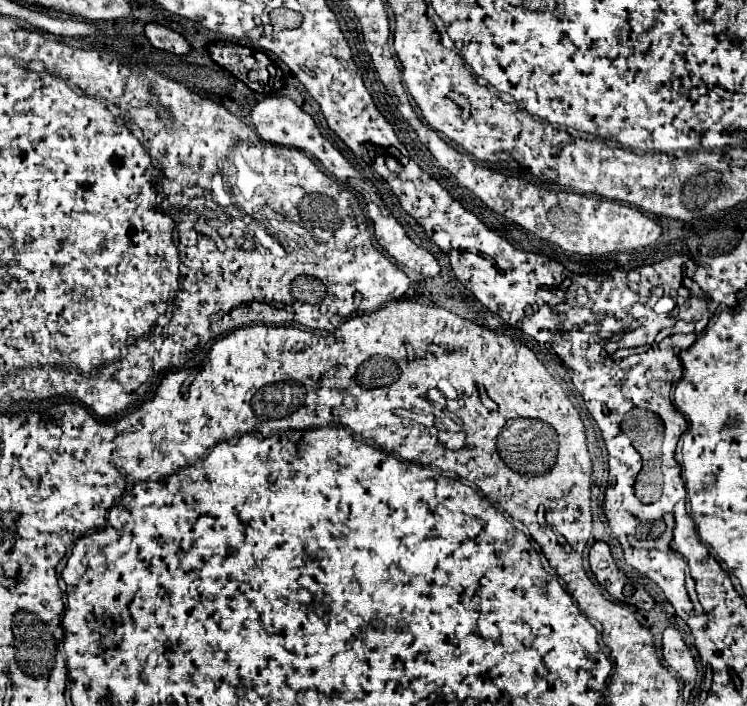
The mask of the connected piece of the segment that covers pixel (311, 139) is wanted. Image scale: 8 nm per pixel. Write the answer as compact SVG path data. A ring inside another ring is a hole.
M269 94L261 100L255 102L255 106L251 108L251 120L253 120L253 126L259 134L261 140L265 142L271 142L271 144L281 144L281 146L291 146L291 148L297 148L301 152L307 152L311 154L313 158L317 158L323 168L333 174L339 182L343 184L349 184L349 178L355 178L359 172L343 158L343 154L331 144L327 142L319 128L315 126L313 118L309 114L305 114L291 98L283 98L283 96L277 96L277 94ZM353 174L353 176L351 176Z

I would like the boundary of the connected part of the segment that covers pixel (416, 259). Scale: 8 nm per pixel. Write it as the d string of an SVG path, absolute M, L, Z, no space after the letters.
M373 216L375 238L387 250L391 258L409 270L421 272L423 276L437 276L439 264L435 256L421 246L417 246L405 232L405 228L393 216Z

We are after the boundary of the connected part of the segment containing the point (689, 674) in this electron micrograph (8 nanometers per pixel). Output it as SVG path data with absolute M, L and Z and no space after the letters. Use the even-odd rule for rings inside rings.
M667 628L663 632L663 658L685 684L691 684L691 686L695 684L695 680L697 680L695 658L691 654L689 646L685 644L685 640L681 638L679 630L675 630L675 628Z

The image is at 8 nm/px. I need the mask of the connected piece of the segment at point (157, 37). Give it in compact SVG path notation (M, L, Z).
M155 22L145 24L145 36L159 50L167 50L167 52L173 52L173 54L187 54L187 52L191 52L187 40L181 34L169 30L169 28L161 26L161 24L155 24Z

